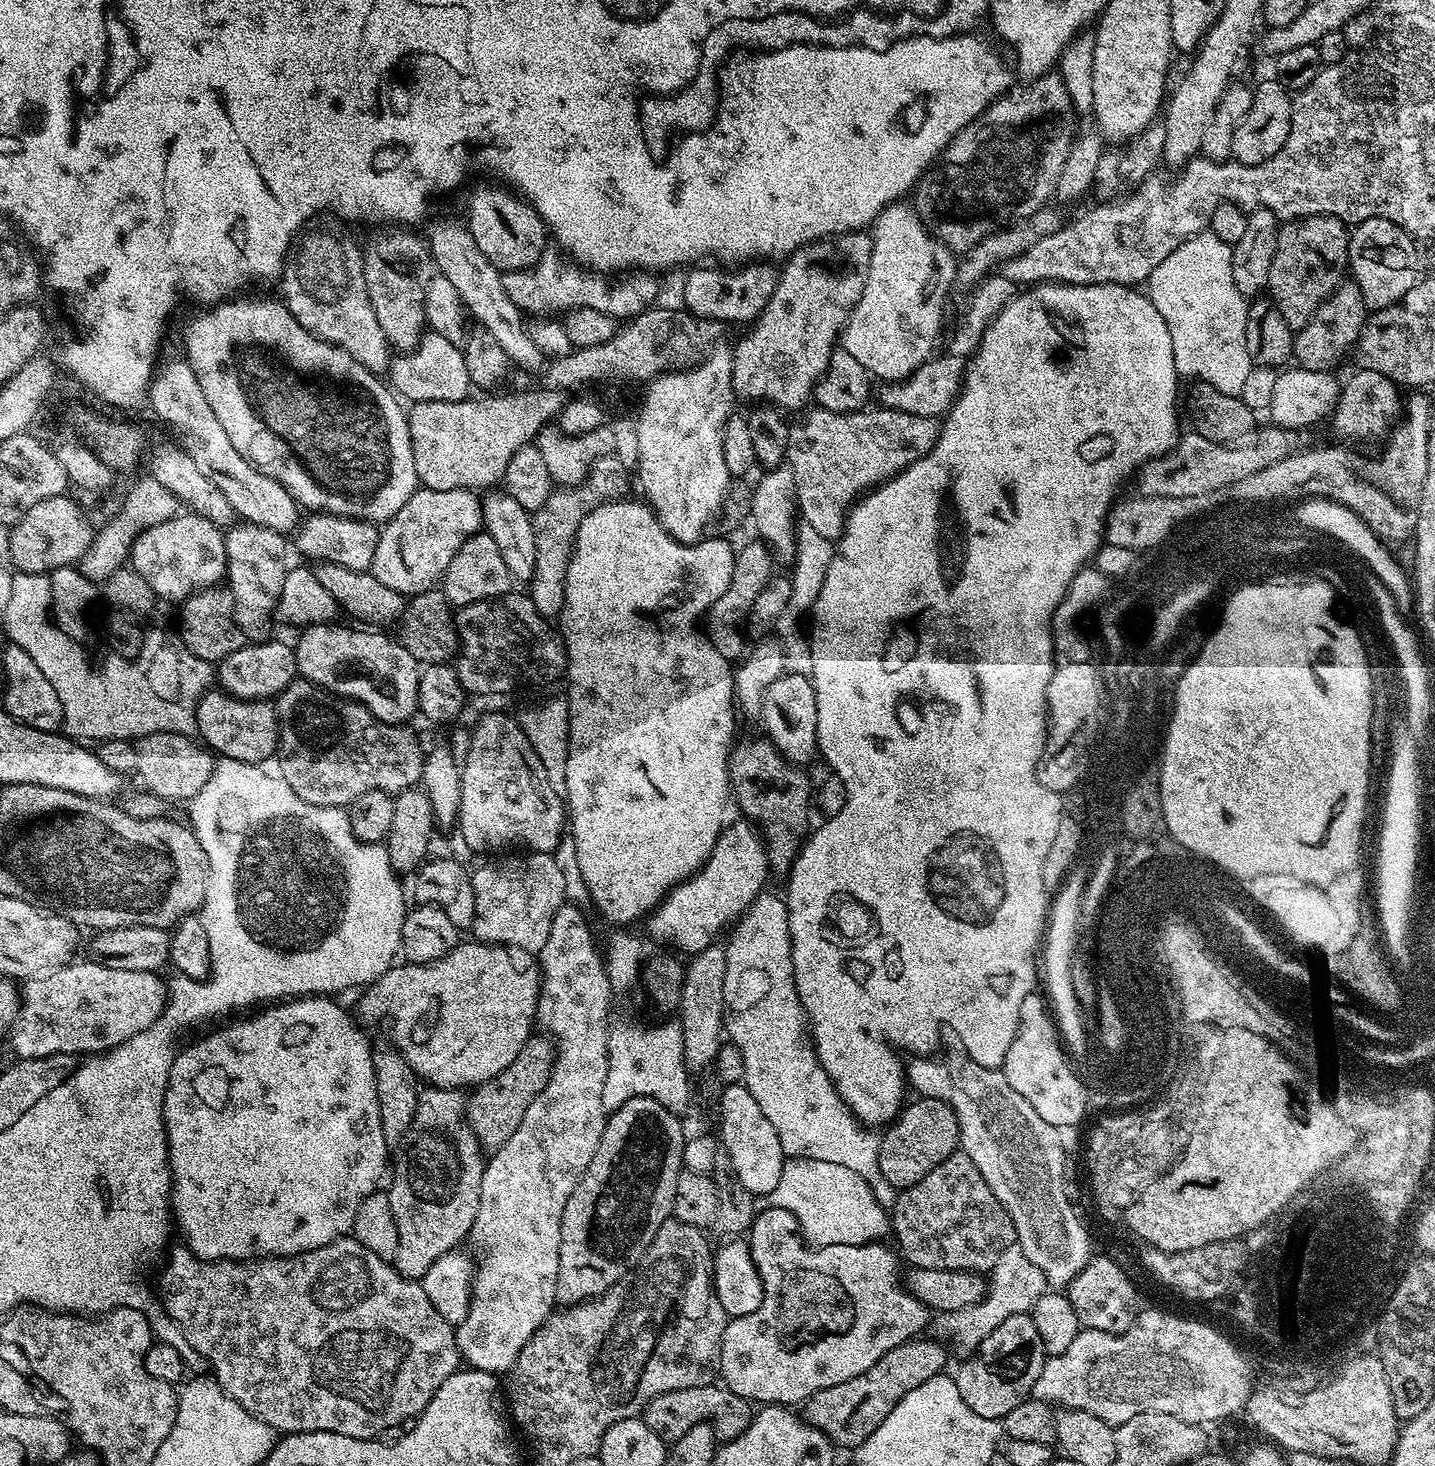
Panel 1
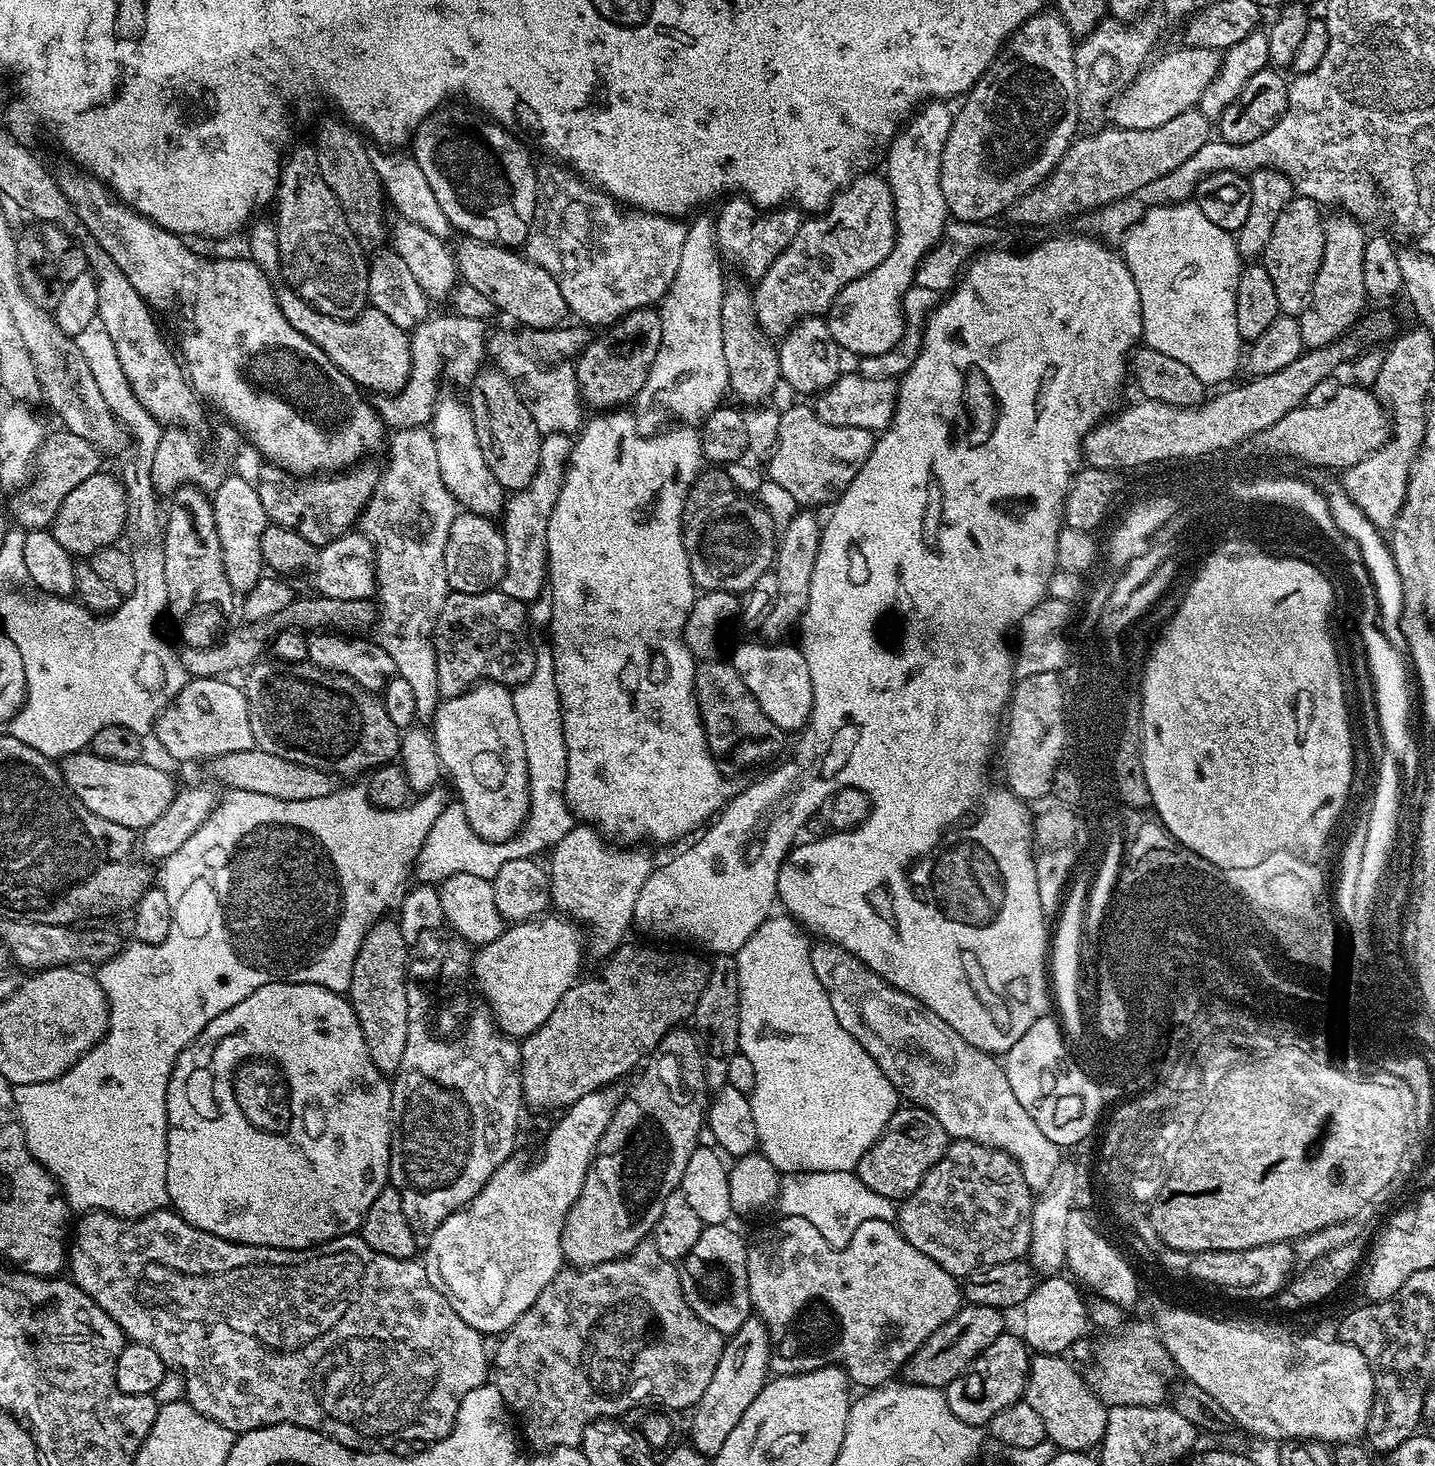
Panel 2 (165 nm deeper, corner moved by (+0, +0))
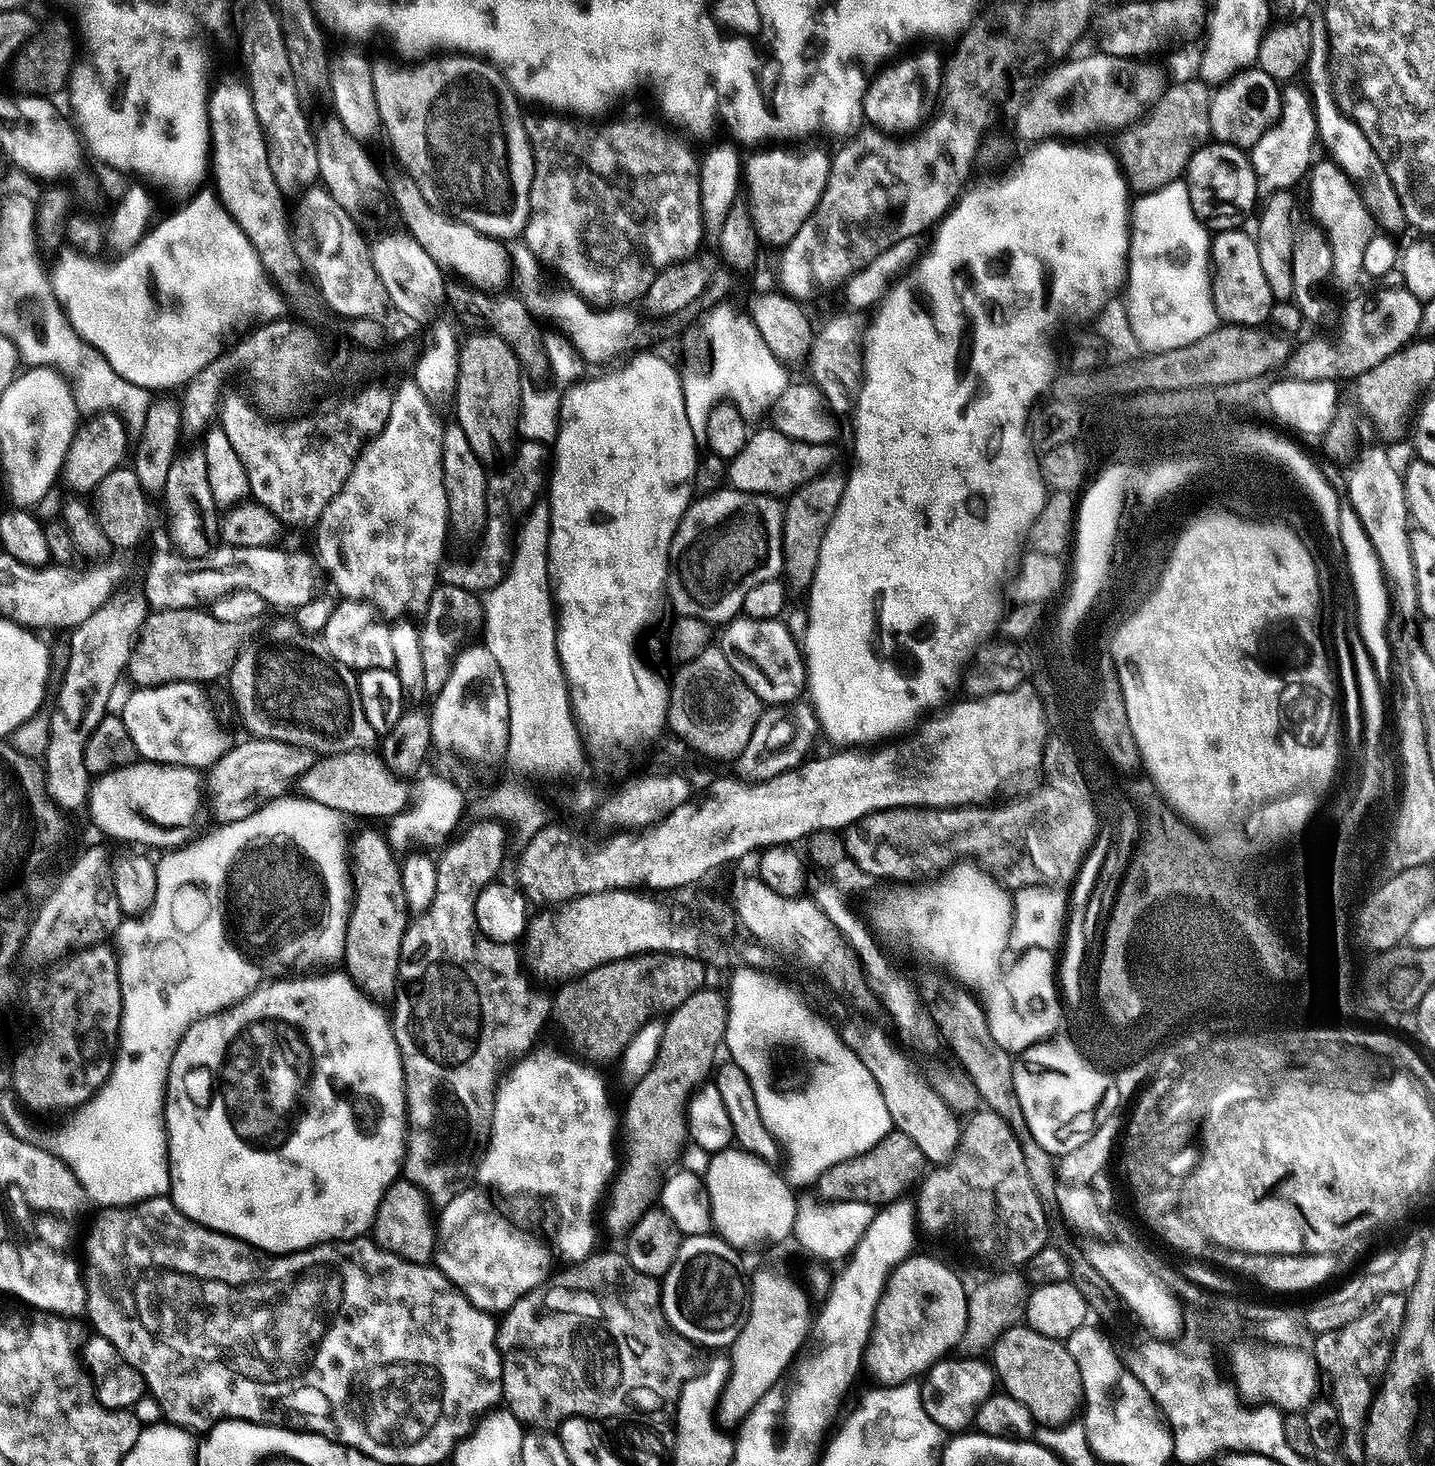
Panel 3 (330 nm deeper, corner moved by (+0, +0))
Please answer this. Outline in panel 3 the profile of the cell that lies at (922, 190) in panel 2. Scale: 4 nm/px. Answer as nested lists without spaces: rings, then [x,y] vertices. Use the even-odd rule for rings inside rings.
[[[920,52],[917,56],[897,59],[896,68],[885,67],[871,77],[868,90],[864,95],[864,119],[871,127],[889,134],[912,134],[929,119],[928,84],[937,83],[942,68],[932,52]]]

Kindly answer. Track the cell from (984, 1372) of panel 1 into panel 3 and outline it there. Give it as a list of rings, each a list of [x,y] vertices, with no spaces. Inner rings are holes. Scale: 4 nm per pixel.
[[[945,1358],[938,1360],[924,1373],[922,1383],[920,1384],[920,1393],[922,1394],[922,1406],[926,1406],[926,1414],[930,1414],[930,1418],[934,1418],[934,1422],[938,1422],[938,1426],[944,1429],[945,1433],[959,1434],[965,1431],[975,1421],[978,1406],[982,1406],[982,1402],[986,1402],[986,1398],[992,1395],[998,1381],[996,1379],[996,1373],[993,1372],[991,1363],[987,1359],[952,1359]]]

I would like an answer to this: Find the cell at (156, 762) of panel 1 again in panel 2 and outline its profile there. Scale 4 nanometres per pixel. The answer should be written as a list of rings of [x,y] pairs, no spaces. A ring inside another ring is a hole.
[[[257,747],[215,756],[210,767],[213,776],[211,779],[218,780],[224,784],[223,787],[231,791],[242,789],[248,793],[270,794],[270,798],[282,798],[288,802],[300,802],[306,798],[324,798],[326,794],[337,791],[338,788],[331,772],[290,762],[290,758],[278,758],[278,754],[270,754]]]

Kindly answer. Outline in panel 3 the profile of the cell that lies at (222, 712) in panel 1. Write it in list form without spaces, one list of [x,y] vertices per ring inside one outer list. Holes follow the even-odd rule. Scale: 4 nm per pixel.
[[[174,682],[173,684],[154,684],[150,688],[137,687],[124,700],[124,709],[118,712],[120,720],[126,726],[136,747],[136,755],[141,761],[153,764],[177,764],[197,770],[207,770],[212,763],[228,751],[230,741],[216,721],[216,712],[207,700],[206,693],[201,692],[199,683]]]

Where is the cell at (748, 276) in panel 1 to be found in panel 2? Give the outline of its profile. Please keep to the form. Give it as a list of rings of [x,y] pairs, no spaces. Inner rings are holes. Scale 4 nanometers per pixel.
[[[736,194],[725,199],[720,206],[720,213],[715,213],[714,219],[716,222],[716,245],[720,248],[721,257],[727,263],[729,260],[742,275],[749,276],[749,278],[744,278],[752,282],[760,281],[766,274],[766,270],[770,270],[774,258],[778,258],[778,254],[782,254],[786,250],[786,246],[790,246],[790,242],[794,242],[802,223],[800,209],[795,206],[777,206],[771,210],[761,210],[743,194]]]

